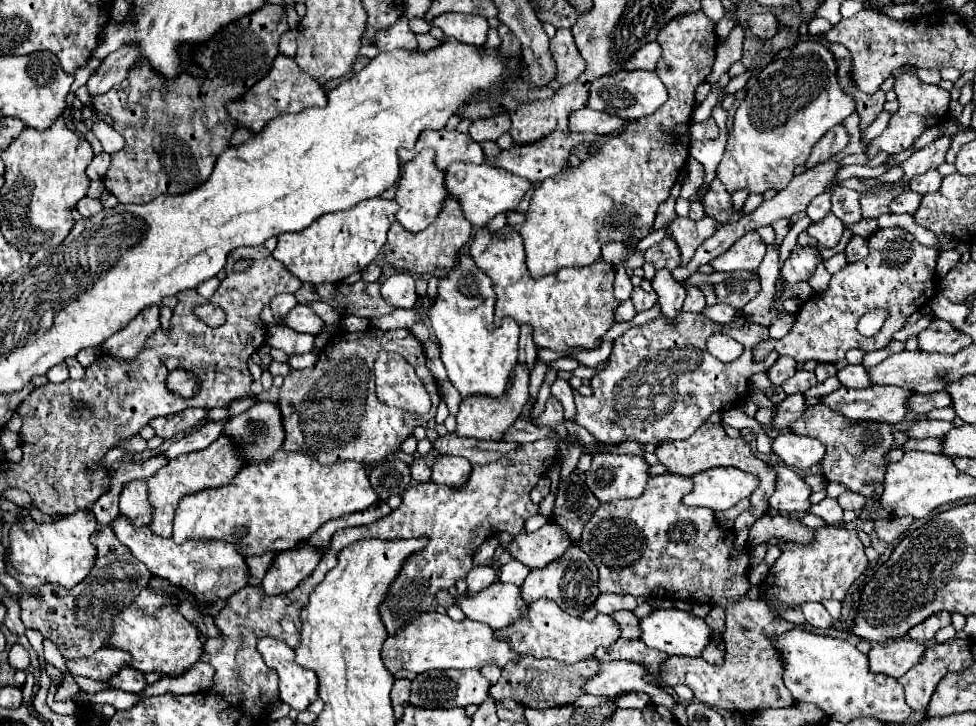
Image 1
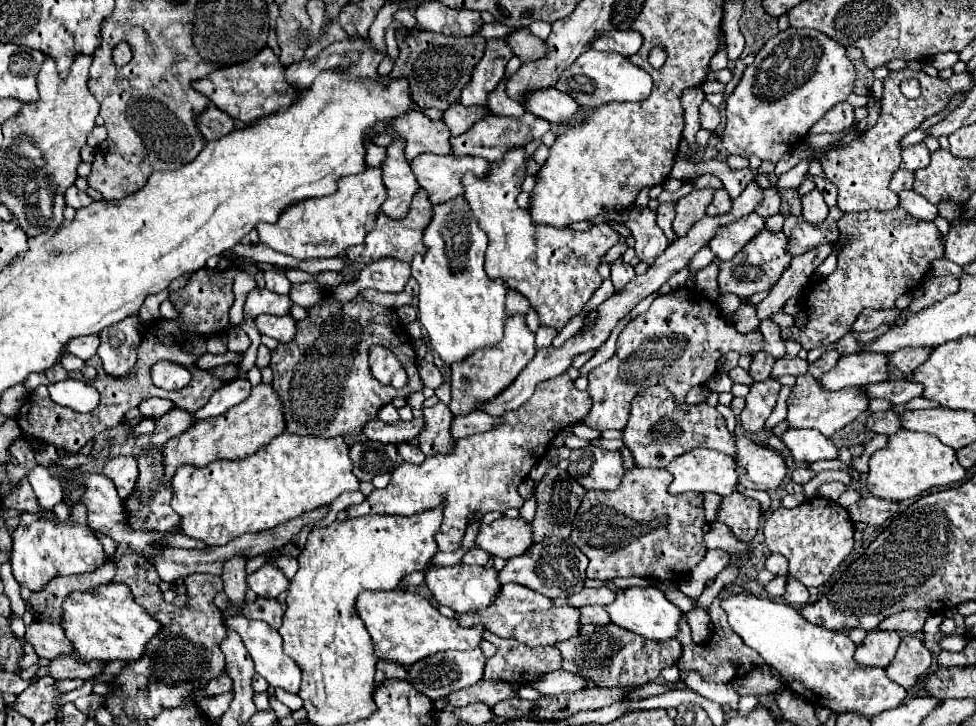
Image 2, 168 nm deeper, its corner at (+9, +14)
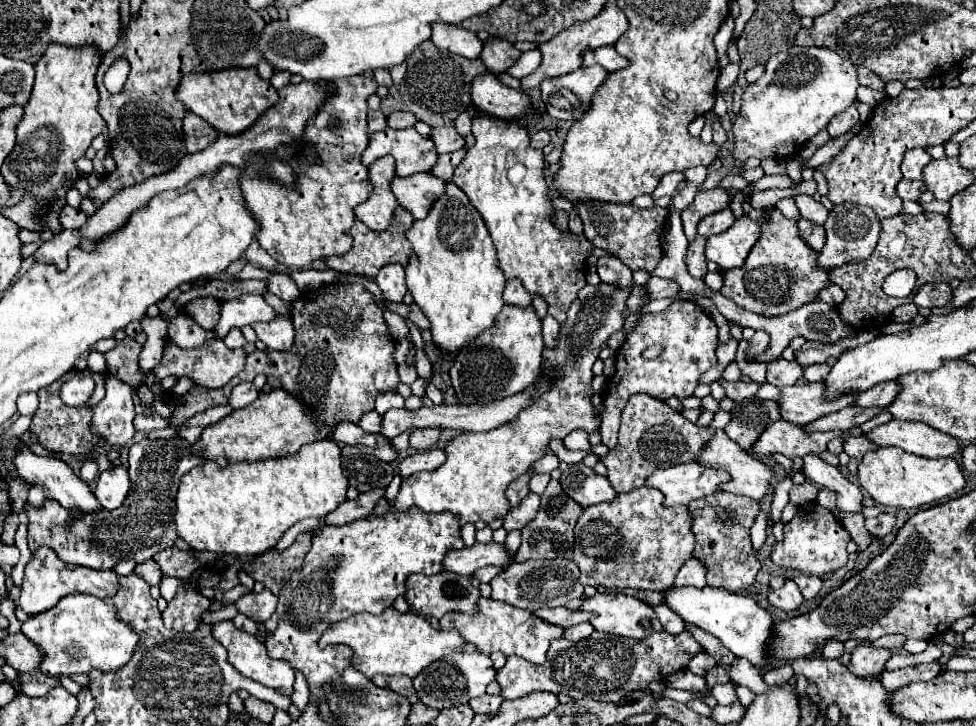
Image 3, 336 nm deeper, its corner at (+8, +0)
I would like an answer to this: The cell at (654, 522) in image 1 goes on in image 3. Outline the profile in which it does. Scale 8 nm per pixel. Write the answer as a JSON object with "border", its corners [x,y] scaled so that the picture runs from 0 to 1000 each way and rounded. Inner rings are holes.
{"border":[[[657,669],[653,675],[632,680],[630,689],[603,697],[591,716],[589,725],[589,777],[595,785],[593,802],[599,807],[620,807],[628,813],[651,810],[651,813],[683,813],[690,807],[694,788],[708,769],[712,755],[712,738],[708,733],[708,711],[704,697],[679,697],[679,680],[671,672]]]}

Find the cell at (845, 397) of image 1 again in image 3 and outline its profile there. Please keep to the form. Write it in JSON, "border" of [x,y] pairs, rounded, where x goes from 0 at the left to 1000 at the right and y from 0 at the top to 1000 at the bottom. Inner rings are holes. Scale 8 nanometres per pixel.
{"border":[[[796,579],[778,601],[778,606],[769,614],[769,623],[782,631],[790,631],[792,625],[802,625],[806,631],[823,631],[827,625],[841,625],[847,609],[858,601],[860,595],[825,598],[821,587],[815,587],[806,579]]]}

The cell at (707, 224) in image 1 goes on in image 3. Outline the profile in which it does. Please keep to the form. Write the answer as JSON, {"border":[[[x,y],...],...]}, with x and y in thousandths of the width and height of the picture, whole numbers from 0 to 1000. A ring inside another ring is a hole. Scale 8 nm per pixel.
{"border":[[[731,259],[731,262],[716,264],[712,270],[712,275],[708,278],[708,284],[704,284],[704,289],[698,292],[702,325],[706,331],[710,331],[712,322],[714,322],[716,303],[731,295],[731,292],[737,292],[745,284],[747,284],[747,264],[743,259]]]}

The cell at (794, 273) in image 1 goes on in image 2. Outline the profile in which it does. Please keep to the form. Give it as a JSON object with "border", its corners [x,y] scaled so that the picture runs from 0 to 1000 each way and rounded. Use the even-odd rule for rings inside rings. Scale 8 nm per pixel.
{"border":[[[850,287],[848,300],[844,309],[830,309],[824,300],[807,298],[803,306],[801,320],[807,325],[807,342],[811,353],[818,353],[822,347],[828,347],[830,342],[836,342],[840,336],[850,336],[859,331],[859,303],[863,300],[861,287]]]}

